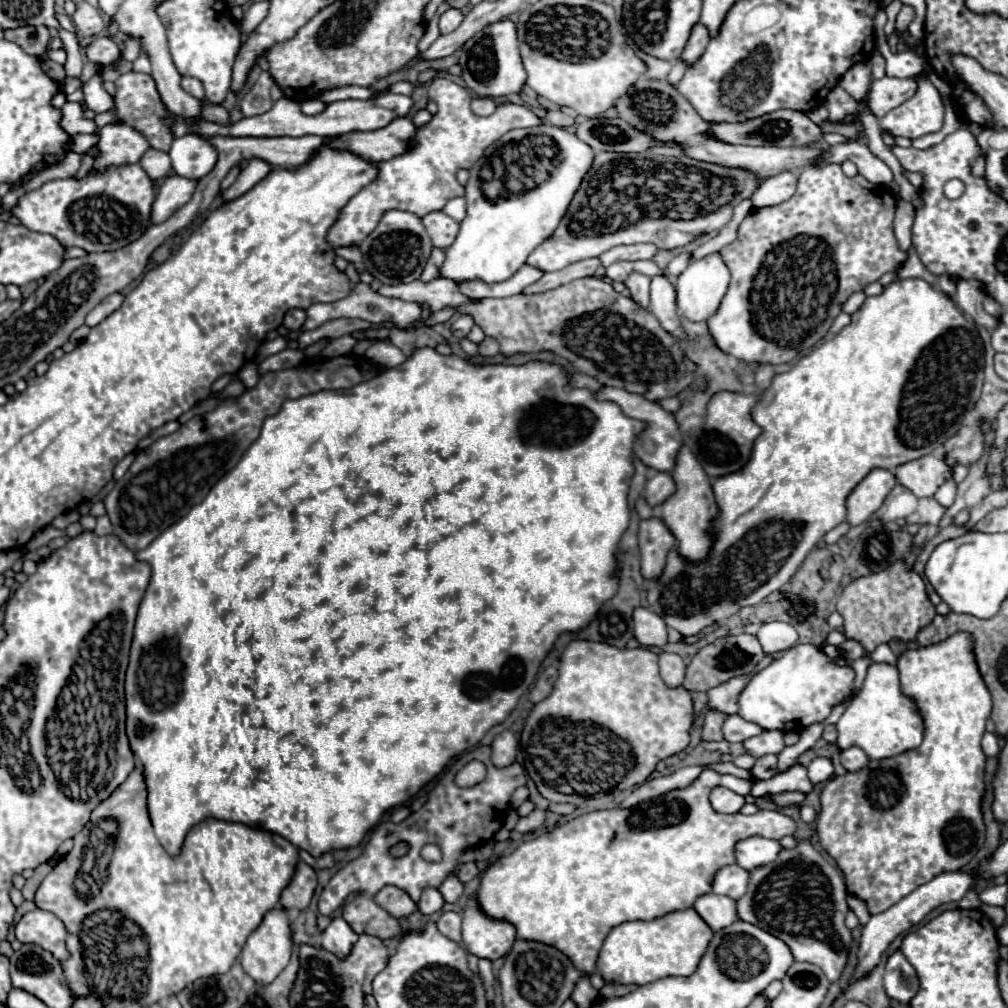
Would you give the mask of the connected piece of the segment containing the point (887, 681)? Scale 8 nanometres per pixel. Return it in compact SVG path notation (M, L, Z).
M876 664L868 666L868 674L860 692L854 696L846 712L836 722L838 730L838 746L846 750L850 746L862 748L870 760L882 760L896 756L898 752L906 752L916 748L922 742L924 726L920 714L914 710L914 702L900 692L898 670L892 664Z

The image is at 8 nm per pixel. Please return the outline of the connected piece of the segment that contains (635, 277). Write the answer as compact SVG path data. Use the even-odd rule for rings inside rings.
M630 274L626 278L626 288L630 292L630 298L640 304L642 308L648 308L648 286L650 286L650 278L642 276L642 274Z

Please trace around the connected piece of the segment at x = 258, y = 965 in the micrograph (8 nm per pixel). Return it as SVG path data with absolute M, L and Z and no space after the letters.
M274 908L264 916L262 924L248 936L246 946L240 954L240 964L242 964L244 972L256 984L268 986L288 964L290 952L292 952L292 938L290 938L290 926L288 926L288 912L282 908Z

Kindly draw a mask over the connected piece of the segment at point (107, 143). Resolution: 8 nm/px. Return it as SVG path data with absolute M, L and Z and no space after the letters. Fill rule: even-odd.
M108 124L100 130L98 156L94 160L92 174L106 172L110 166L136 164L148 148L150 144L146 144L146 138L140 132L134 132L134 128Z

